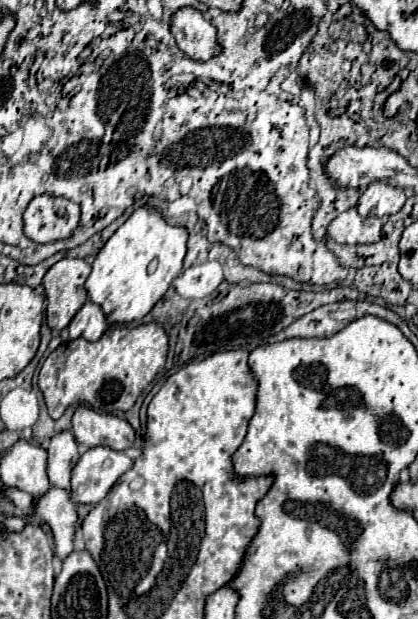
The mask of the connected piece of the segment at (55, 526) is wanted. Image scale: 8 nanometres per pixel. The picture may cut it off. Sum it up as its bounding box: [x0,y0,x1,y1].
[35,488,75,560]

